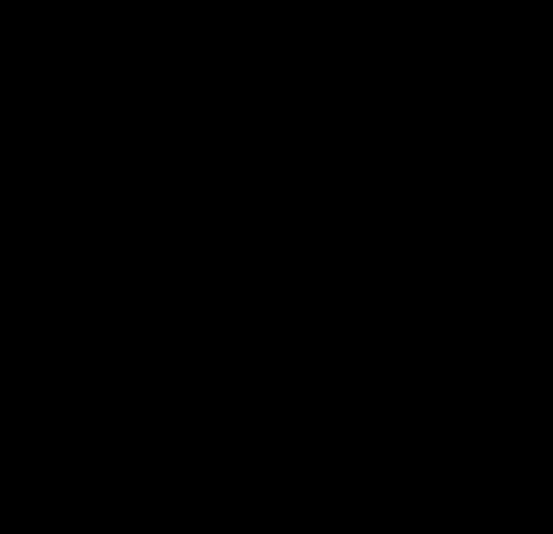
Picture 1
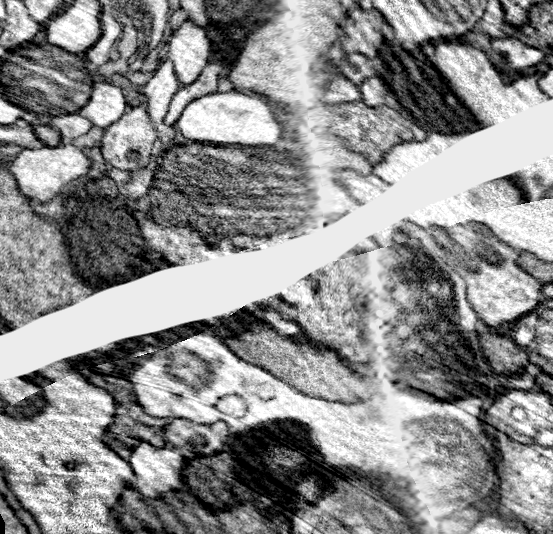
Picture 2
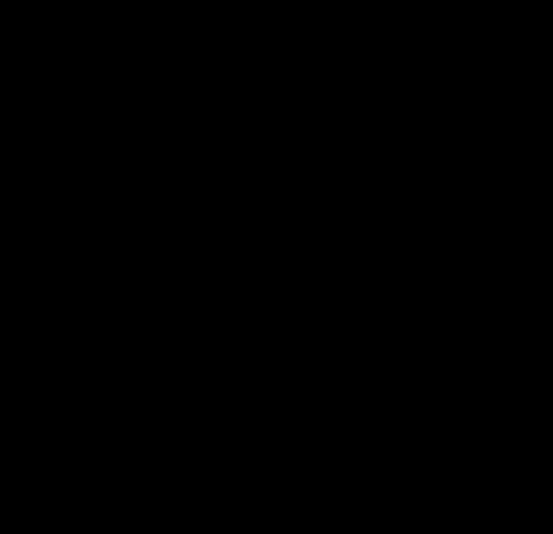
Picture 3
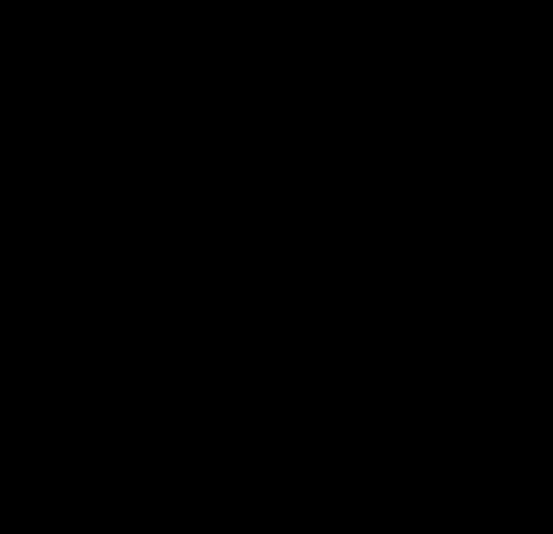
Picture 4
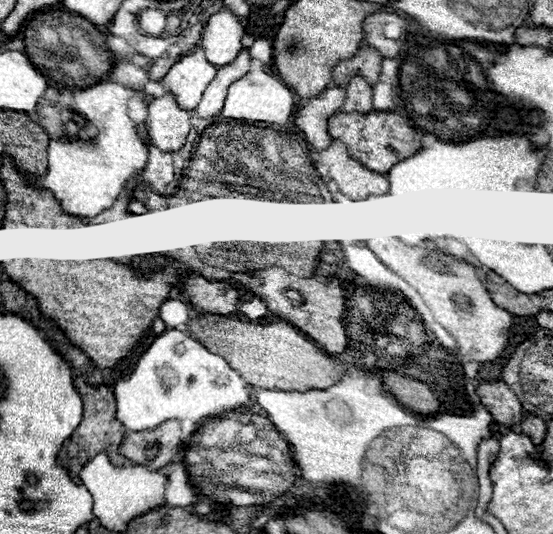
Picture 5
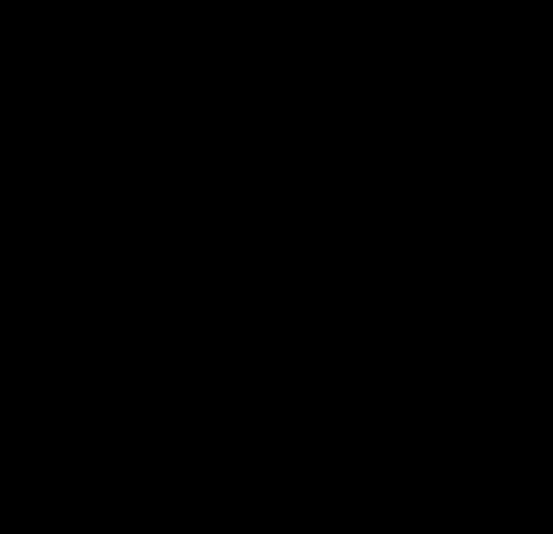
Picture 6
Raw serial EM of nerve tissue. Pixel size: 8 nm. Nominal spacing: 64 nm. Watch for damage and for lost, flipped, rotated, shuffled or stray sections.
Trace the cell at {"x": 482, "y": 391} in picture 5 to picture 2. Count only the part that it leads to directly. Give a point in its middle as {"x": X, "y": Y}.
{"x": 501, "y": 354}

